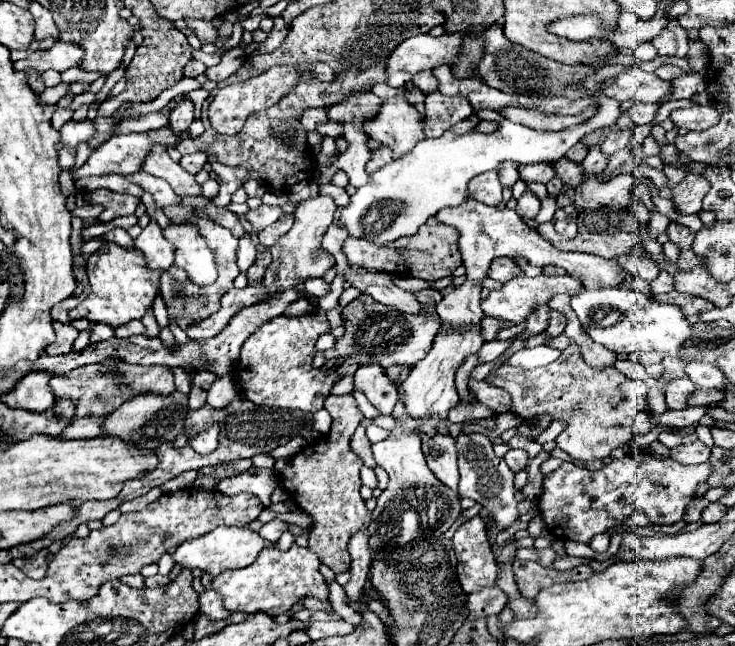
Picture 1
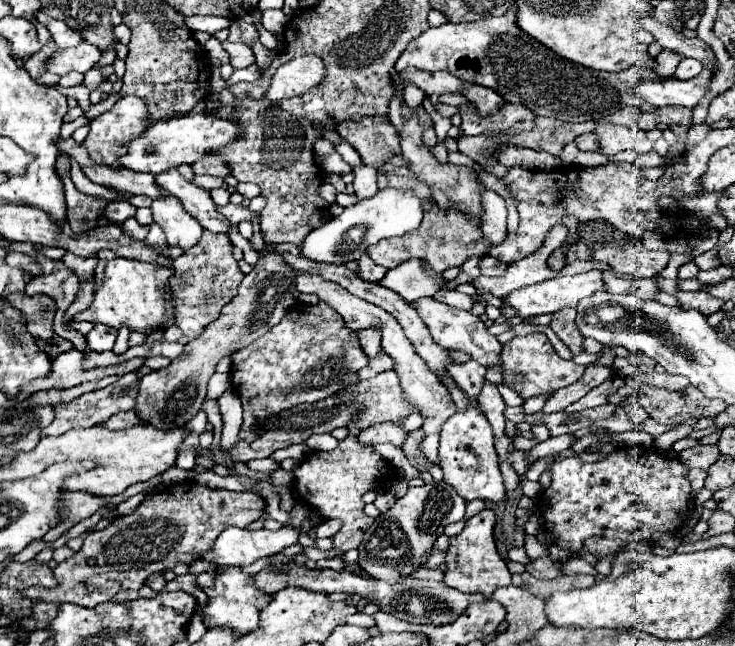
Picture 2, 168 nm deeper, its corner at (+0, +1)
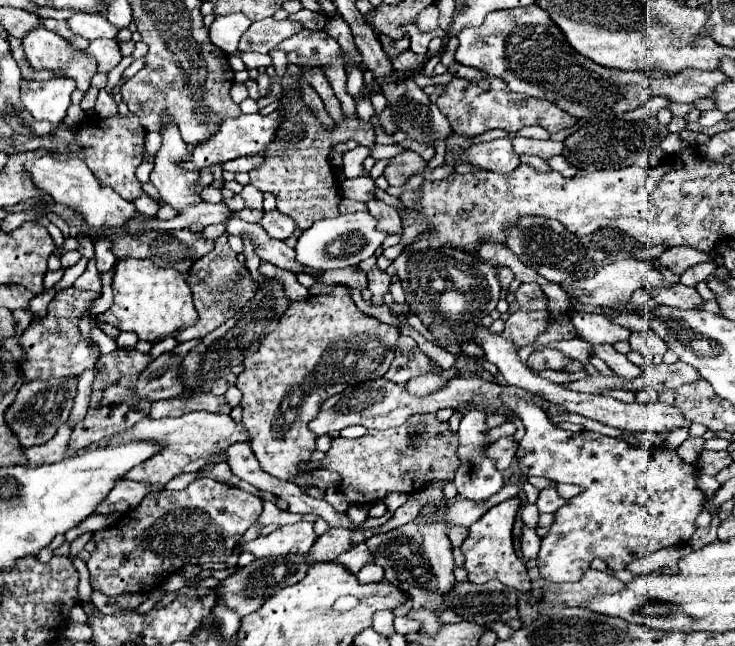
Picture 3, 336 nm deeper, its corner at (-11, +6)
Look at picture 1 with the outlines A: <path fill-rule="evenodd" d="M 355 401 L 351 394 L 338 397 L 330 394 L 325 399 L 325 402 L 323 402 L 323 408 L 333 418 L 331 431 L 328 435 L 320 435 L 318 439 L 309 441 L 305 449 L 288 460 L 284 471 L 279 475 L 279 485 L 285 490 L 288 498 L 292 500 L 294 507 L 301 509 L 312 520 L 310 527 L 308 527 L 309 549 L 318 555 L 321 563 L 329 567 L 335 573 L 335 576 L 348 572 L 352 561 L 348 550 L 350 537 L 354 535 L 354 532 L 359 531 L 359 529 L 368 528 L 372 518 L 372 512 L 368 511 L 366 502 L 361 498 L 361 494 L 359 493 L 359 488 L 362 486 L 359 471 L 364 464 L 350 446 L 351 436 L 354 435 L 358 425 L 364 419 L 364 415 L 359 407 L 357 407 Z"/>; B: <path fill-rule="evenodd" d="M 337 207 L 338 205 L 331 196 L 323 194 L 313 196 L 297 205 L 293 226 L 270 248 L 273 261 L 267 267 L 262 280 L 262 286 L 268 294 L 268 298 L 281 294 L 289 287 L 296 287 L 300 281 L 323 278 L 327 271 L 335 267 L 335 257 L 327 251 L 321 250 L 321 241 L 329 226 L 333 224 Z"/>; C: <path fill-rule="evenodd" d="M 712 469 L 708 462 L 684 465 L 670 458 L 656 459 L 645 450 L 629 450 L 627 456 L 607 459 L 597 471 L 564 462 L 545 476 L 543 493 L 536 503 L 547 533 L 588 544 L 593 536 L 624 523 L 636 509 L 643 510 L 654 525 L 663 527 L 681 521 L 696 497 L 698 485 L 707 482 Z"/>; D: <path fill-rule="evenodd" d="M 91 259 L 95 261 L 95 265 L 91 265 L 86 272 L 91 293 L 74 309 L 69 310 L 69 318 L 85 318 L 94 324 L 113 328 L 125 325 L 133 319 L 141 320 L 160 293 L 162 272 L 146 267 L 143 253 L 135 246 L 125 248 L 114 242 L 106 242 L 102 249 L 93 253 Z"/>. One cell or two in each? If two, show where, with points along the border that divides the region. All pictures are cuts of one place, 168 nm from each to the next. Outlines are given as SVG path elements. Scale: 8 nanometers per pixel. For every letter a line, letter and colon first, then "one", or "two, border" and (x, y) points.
A: one
B: one
C: one
D: one

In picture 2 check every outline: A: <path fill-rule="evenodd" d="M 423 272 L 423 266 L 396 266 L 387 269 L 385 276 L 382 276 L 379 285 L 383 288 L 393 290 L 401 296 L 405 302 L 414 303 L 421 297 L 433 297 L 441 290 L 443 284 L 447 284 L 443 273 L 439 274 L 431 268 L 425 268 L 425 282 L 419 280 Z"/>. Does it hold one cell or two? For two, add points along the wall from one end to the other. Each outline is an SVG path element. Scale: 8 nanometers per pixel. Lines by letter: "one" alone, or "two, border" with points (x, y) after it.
A: one

